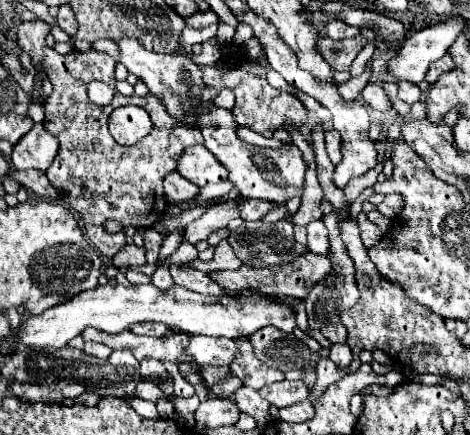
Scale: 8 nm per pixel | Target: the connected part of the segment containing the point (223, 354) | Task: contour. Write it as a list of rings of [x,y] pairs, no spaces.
[[[190,334],[190,342],[184,350],[186,356],[190,356],[198,366],[212,364],[212,366],[230,366],[232,358],[236,356],[238,348],[230,338],[212,338],[212,336],[200,336]]]

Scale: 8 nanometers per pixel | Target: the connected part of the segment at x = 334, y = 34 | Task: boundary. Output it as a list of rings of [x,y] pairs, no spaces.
[[[332,20],[326,24],[326,36],[332,40],[344,40],[344,38],[352,38],[356,34],[360,34],[360,28],[350,26],[342,20]]]

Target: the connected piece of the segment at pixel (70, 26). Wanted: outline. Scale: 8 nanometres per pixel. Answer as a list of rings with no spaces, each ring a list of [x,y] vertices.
[[[64,4],[64,6],[60,6],[60,14],[58,14],[58,24],[60,24],[60,28],[64,30],[64,32],[68,32],[70,36],[74,36],[76,34],[76,30],[78,30],[78,26],[76,26],[76,16],[72,14],[72,8],[70,8],[70,4]]]

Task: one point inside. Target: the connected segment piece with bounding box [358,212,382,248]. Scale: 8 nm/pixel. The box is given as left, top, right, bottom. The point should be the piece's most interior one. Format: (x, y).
(370, 233)

